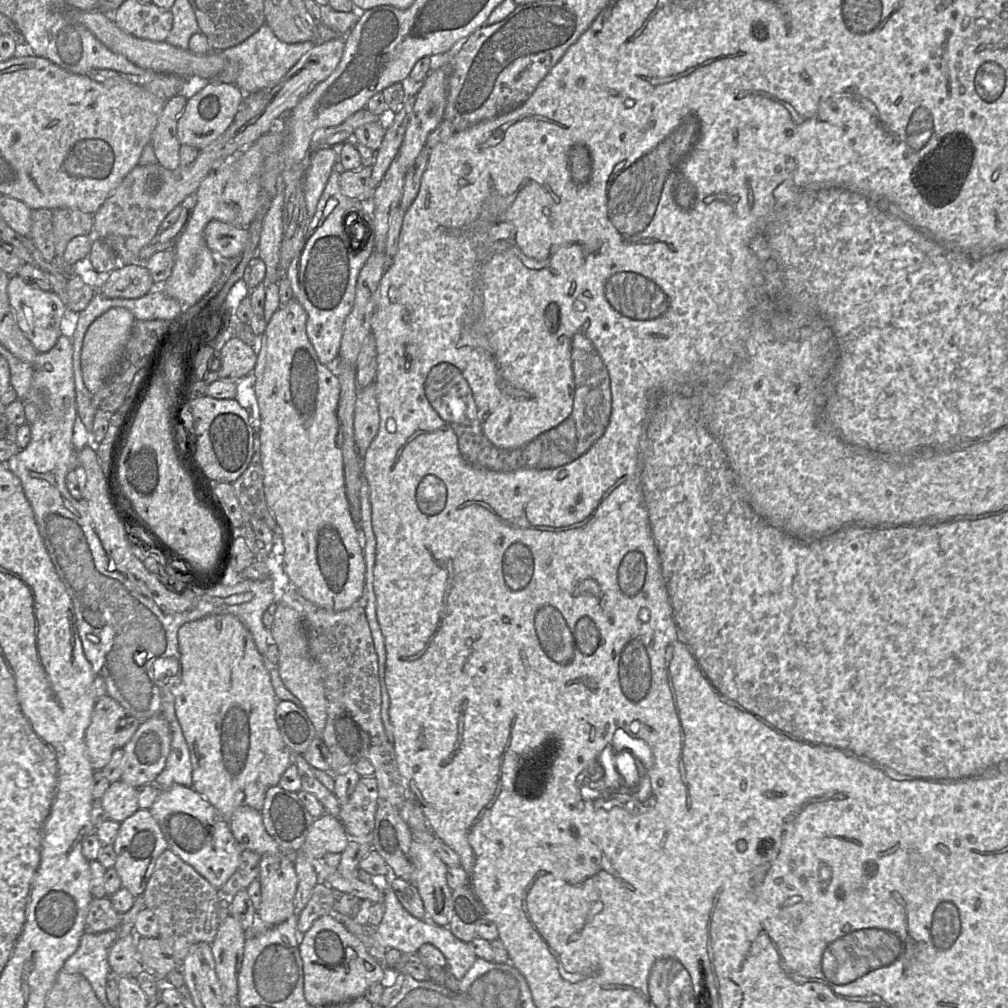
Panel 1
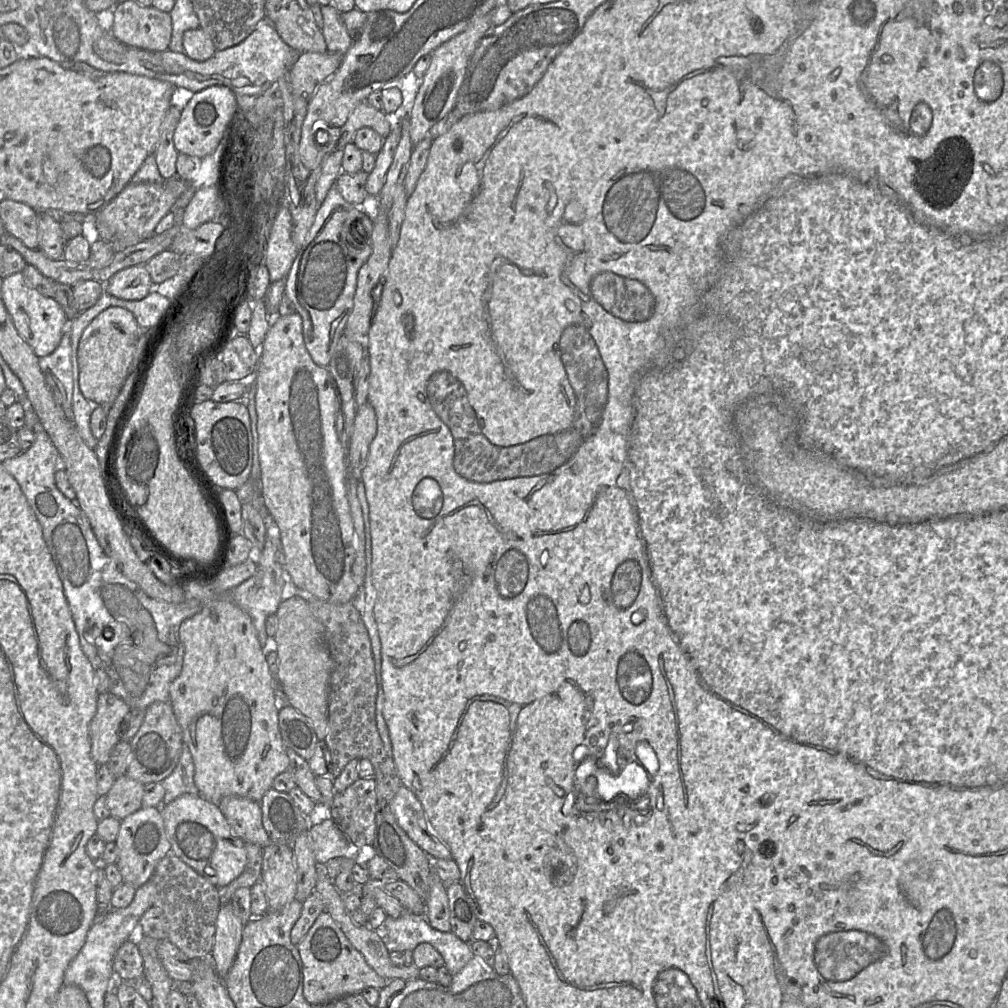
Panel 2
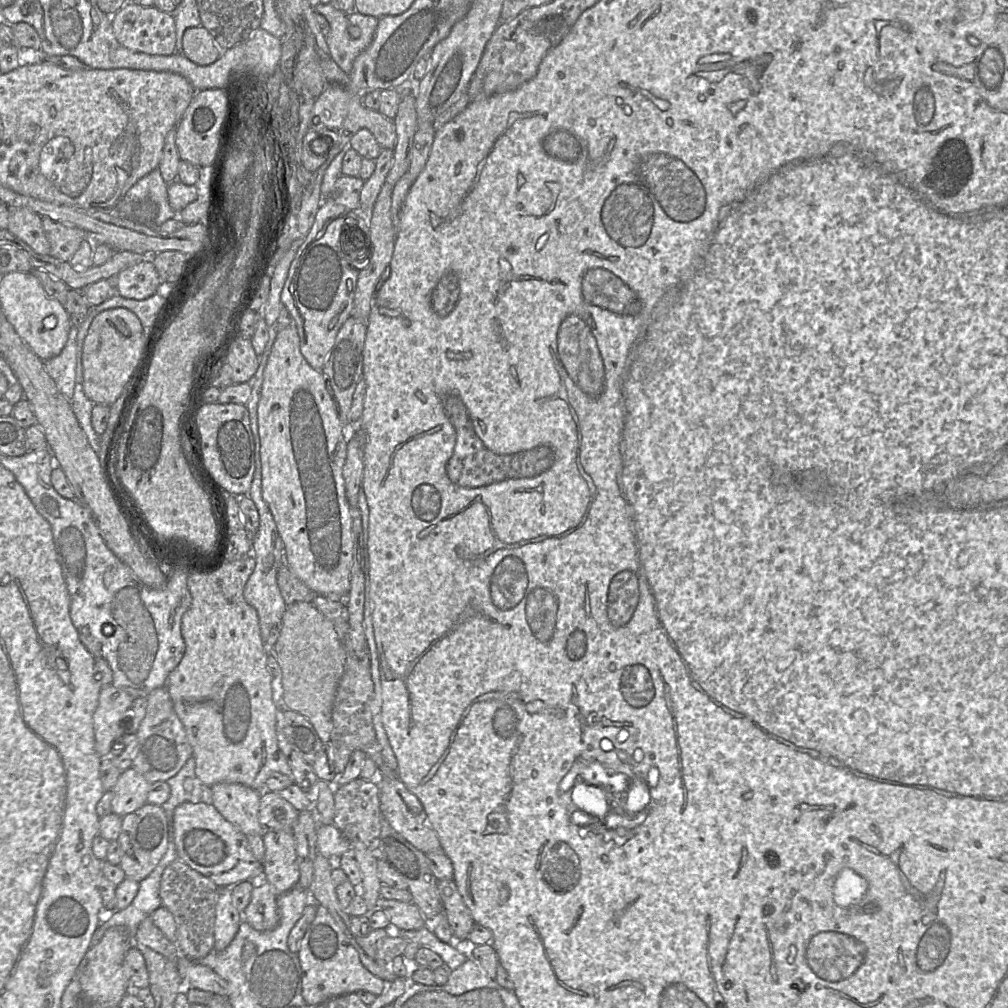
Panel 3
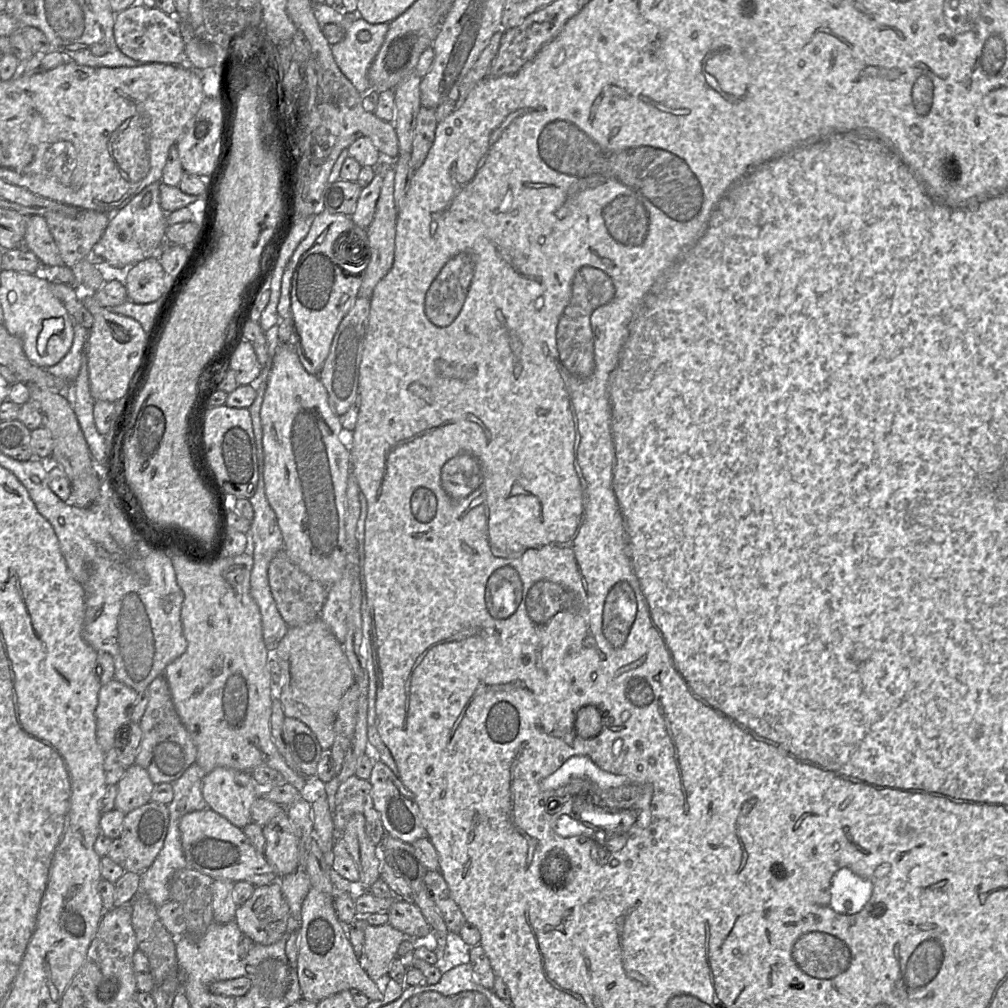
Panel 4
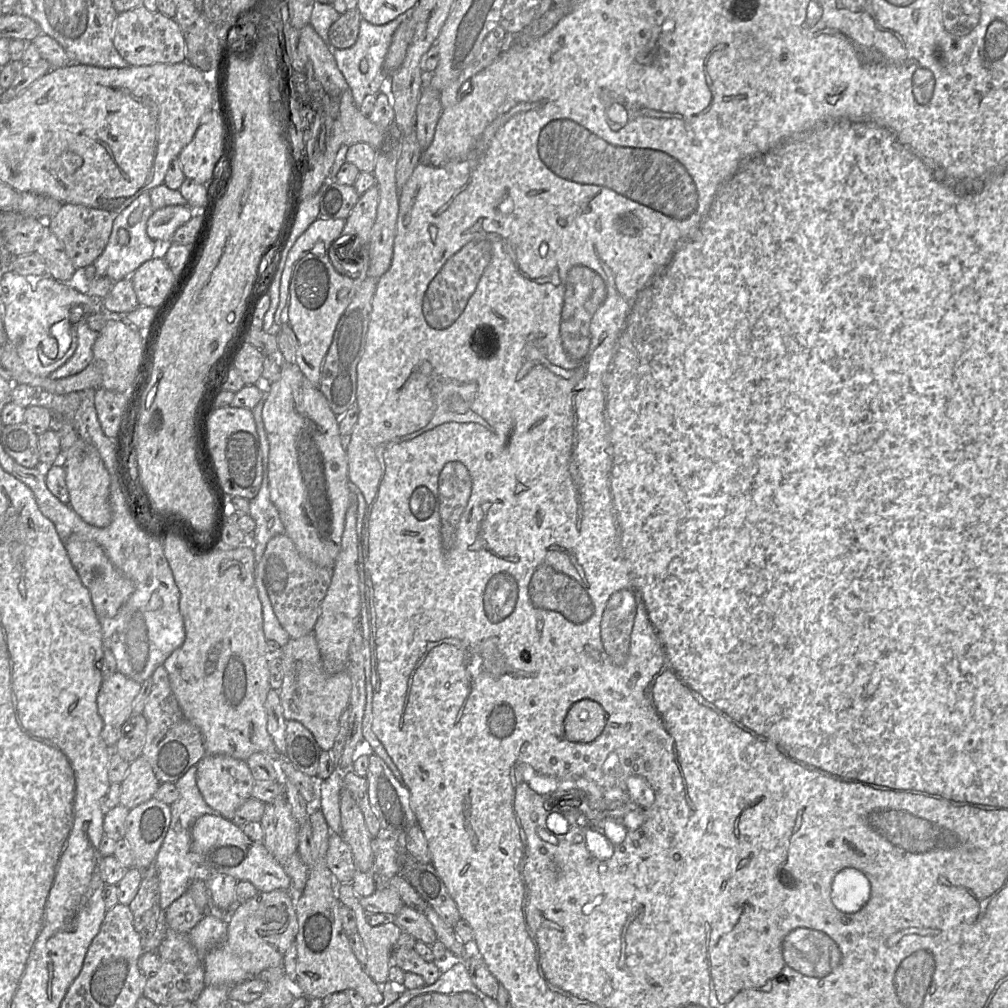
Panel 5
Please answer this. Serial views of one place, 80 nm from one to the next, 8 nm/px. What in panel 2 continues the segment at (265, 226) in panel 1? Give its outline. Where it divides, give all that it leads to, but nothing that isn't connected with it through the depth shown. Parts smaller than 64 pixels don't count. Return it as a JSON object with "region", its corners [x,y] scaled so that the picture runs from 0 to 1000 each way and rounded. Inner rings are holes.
{"region":[[[280,195],[269,223],[264,248],[258,250],[256,255],[263,261],[269,281],[285,275],[297,250],[289,229],[290,216],[284,204],[284,197]]]}

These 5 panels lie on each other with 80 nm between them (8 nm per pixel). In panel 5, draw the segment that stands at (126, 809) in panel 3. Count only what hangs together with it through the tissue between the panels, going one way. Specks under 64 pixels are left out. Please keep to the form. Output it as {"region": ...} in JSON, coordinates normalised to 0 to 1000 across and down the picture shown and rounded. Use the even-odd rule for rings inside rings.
{"region":[[[139,750],[129,757],[120,776],[119,799],[127,804],[151,793],[160,777],[155,772],[148,756]]]}

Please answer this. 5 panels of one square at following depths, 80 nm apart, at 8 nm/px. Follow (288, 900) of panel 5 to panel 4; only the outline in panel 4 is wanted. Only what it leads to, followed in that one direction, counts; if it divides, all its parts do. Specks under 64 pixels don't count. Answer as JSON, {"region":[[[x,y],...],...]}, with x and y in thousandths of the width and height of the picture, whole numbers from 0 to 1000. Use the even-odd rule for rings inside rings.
{"region":[[[275,873],[254,879],[248,892],[234,902],[232,914],[252,935],[269,938],[285,926],[288,912],[288,902]]]}

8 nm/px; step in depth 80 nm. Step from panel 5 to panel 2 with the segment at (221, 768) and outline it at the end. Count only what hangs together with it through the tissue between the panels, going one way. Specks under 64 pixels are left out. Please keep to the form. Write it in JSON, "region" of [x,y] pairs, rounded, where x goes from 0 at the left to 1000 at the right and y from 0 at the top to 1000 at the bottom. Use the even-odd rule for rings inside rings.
{"region":[[[225,790],[216,796],[230,825],[244,837],[254,837],[260,841],[269,833],[260,818],[258,796],[236,790]]]}

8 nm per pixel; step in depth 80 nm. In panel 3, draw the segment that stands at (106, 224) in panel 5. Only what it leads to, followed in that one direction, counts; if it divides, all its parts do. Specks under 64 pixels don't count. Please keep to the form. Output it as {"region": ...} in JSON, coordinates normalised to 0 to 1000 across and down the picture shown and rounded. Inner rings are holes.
{"region":[[[48,214],[42,215],[42,223],[50,241],[50,253],[62,259],[68,260],[80,240],[88,234],[78,225],[66,224]]]}

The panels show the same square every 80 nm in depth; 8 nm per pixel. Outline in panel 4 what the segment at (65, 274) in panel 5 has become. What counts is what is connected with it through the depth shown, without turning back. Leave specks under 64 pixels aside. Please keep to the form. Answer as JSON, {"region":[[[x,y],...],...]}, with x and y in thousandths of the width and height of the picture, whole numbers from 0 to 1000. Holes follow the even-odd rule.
{"region":[[[31,213],[27,215],[23,243],[37,254],[43,265],[63,263],[58,245],[43,214]]]}

